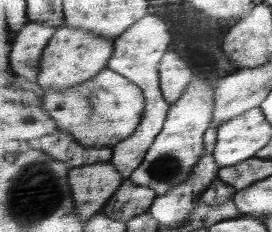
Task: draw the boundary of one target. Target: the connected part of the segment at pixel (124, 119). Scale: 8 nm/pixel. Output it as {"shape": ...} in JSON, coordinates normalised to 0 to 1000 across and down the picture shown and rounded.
{"shape":[[[401,289],[301,366],[169,388],[162,435],[176,491],[213,522],[217,556],[268,578],[324,638],[390,638],[393,625],[423,638],[478,595],[515,552],[540,453],[533,388]]]}

